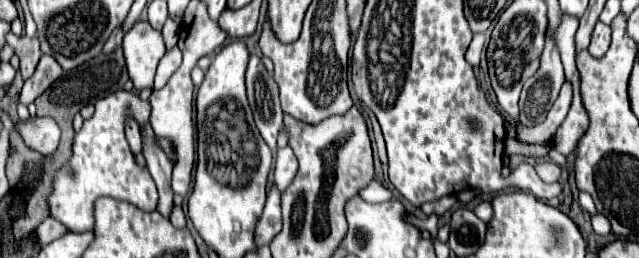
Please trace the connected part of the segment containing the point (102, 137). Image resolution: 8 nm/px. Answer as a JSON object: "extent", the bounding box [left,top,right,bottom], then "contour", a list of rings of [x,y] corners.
{"extent":[50,90,156,232],"contour":[[[118,90],[96,102],[96,112],[90,120],[84,120],[82,130],[74,136],[74,154],[70,162],[56,174],[54,190],[50,194],[50,216],[60,220],[72,232],[86,232],[94,228],[94,202],[102,196],[128,200],[144,212],[156,208],[156,184],[150,178],[146,166],[140,166],[130,150],[124,128],[126,120],[134,118],[138,126],[146,126],[151,106],[136,92]]]}

